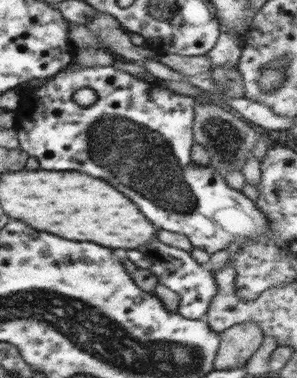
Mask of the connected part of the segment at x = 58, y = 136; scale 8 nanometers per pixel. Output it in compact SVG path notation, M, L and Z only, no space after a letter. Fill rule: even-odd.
M68 65L69 69L61 70L58 74L54 75L52 79L48 79L37 85L37 87L27 87L21 91L21 102L18 104L17 109L17 125L19 147L22 148L29 156L36 157L40 169L50 169L50 171L84 171L88 175L106 179L110 185L114 185L118 191L122 191L130 201L134 201L138 205L138 209L158 227L172 233L180 233L185 235L193 247L203 249L210 255L217 251L224 250L229 243L232 242L254 242L260 237L267 238L269 232L269 221L263 214L259 207L255 206L254 201L250 200L246 195L241 192L230 188L226 184L226 180L212 167L201 166L195 164L191 160L191 147L195 144L193 140L192 126L194 119L194 104L197 102L192 96L183 96L175 94L168 88L163 88L158 84L147 82L137 78L133 74L126 73L119 70L115 66L94 66L94 67L77 67L77 65ZM82 87L90 87L96 91L98 95L96 102L91 106L80 106L77 102L72 100L72 95Z

